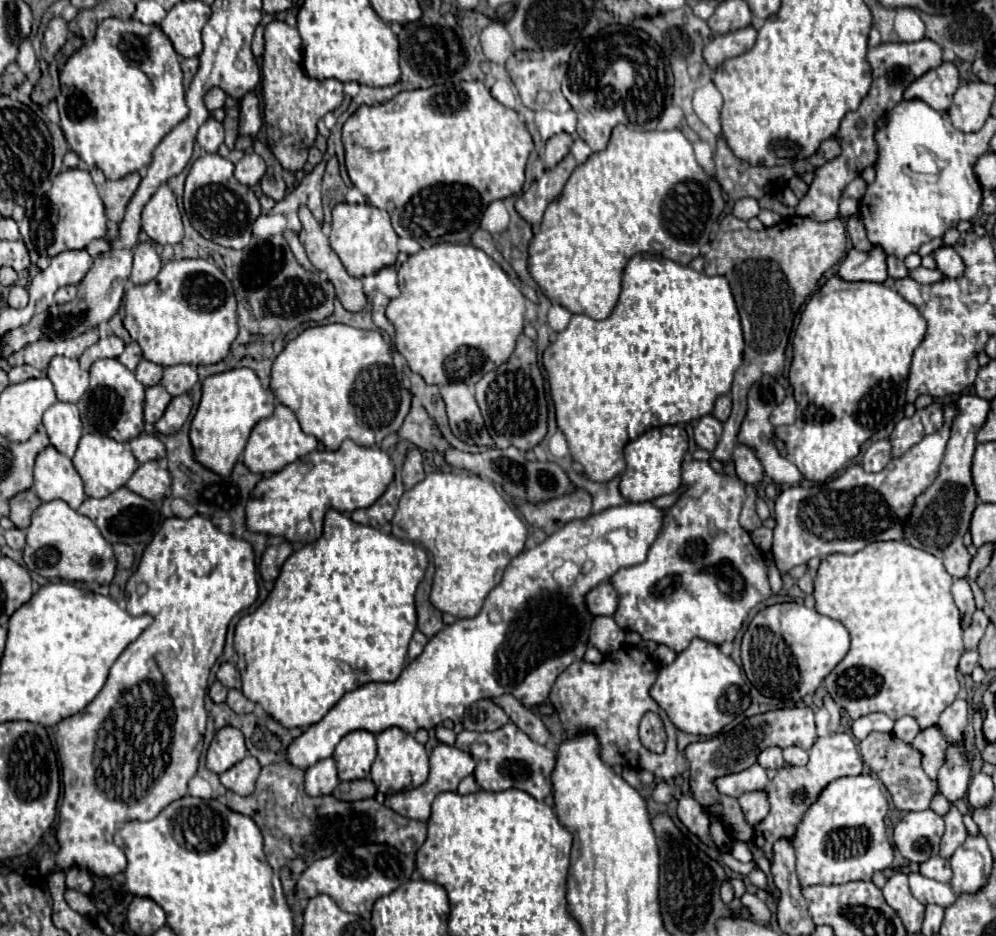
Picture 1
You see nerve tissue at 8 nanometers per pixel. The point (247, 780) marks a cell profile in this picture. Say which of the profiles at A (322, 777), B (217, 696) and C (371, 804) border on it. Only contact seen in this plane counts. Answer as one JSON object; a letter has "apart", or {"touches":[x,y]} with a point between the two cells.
{"A":"apart","B":"apart","C":{"touches":[249,793]}}

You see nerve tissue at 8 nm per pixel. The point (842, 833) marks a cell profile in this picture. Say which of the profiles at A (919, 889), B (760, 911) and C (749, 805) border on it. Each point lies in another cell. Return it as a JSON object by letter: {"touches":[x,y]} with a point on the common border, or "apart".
{"A":"apart","B":"apart","C":"apart"}

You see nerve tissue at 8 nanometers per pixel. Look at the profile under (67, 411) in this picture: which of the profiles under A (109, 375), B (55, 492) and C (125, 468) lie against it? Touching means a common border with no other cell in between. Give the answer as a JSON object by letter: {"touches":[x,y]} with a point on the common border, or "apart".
{"A":{"touches":[80,417]},"B":{"touches":[60,451]},"C":{"touches":[77,445]}}

